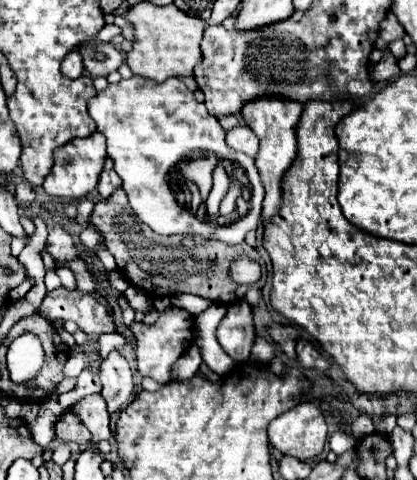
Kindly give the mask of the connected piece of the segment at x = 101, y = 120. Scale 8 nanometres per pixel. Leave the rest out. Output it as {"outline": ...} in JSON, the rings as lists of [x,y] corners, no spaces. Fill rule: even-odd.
{"outline":[[[133,75],[119,83],[107,85],[89,101],[89,115],[97,123],[97,131],[107,137],[107,155],[113,159],[117,175],[123,179],[123,189],[137,217],[159,235],[189,235],[203,239],[217,239],[227,245],[239,245],[245,241],[249,231],[257,229],[263,203],[263,183],[251,157],[231,151],[225,143],[225,131],[219,121],[207,113],[205,105],[199,103],[187,85],[171,77],[163,83],[155,83],[147,77]],[[195,153],[213,153],[221,159],[235,161],[243,167],[251,185],[251,207],[245,217],[229,225],[215,225],[199,221],[193,213],[183,209],[167,183],[167,173],[185,157]]]}

